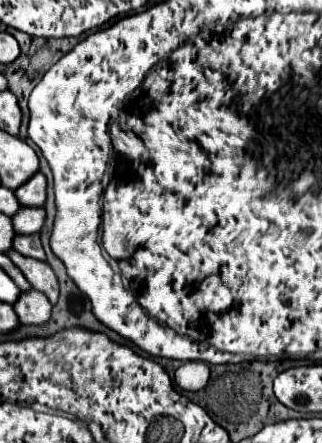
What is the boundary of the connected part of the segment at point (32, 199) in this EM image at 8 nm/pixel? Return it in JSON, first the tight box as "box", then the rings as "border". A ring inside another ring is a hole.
{"box":[16,173,46,207],"border":[[[36,173],[26,185],[22,185],[16,191],[16,197],[20,205],[24,207],[44,207],[46,203],[46,177],[42,173]]]}

